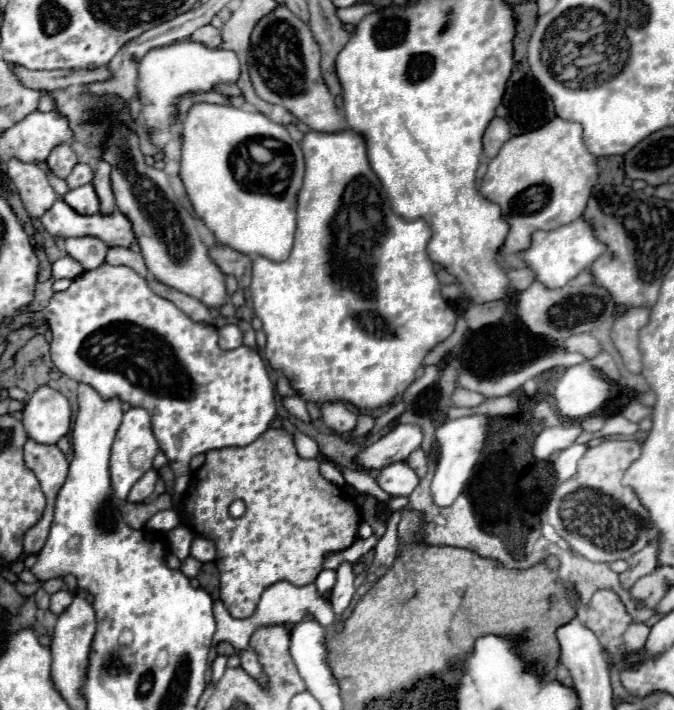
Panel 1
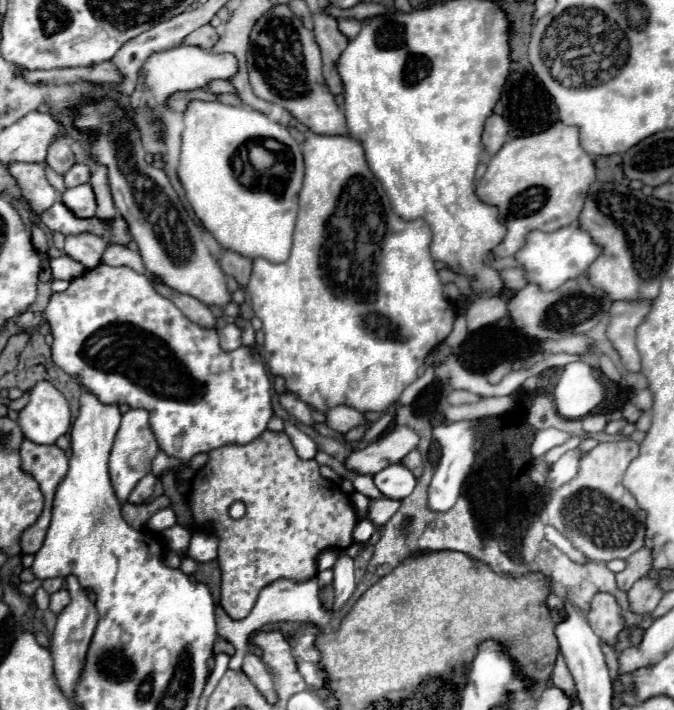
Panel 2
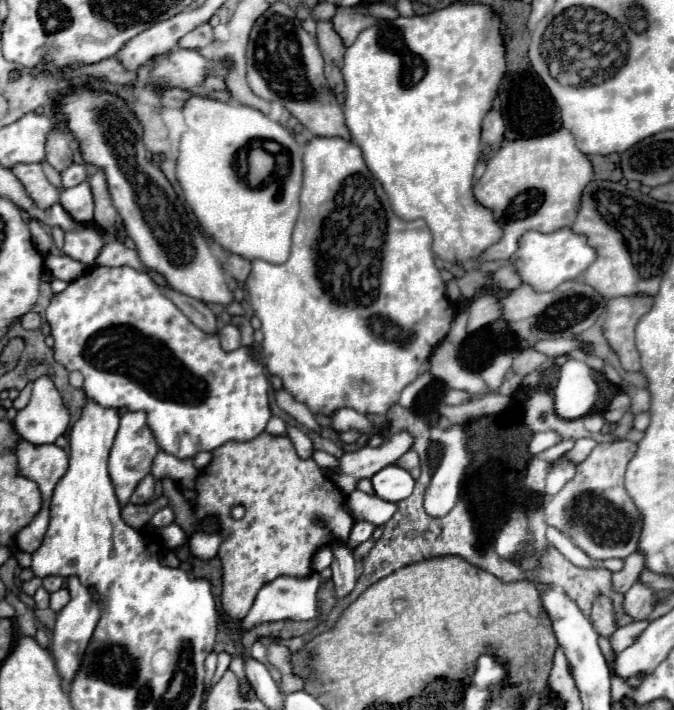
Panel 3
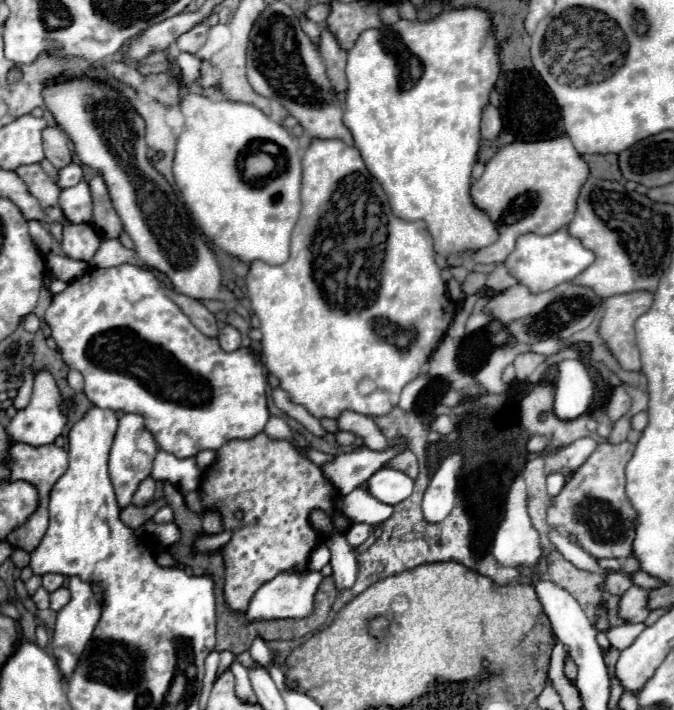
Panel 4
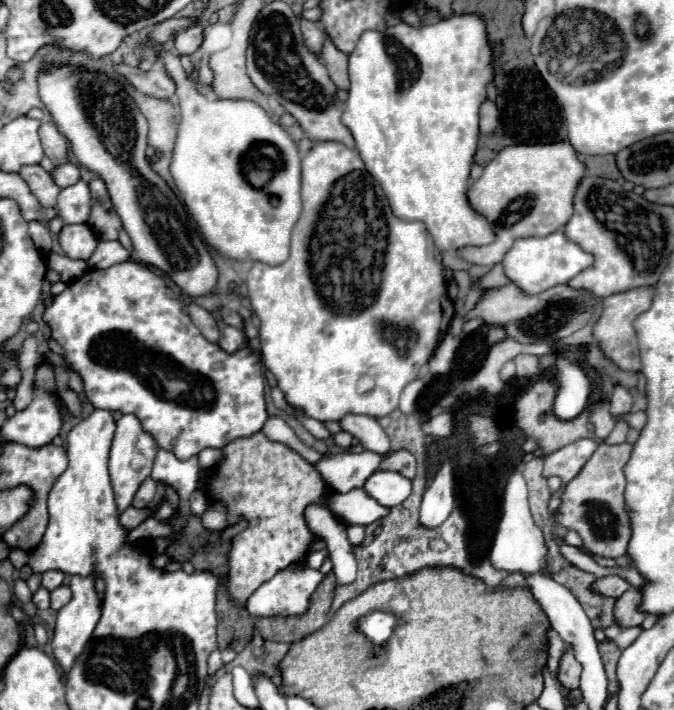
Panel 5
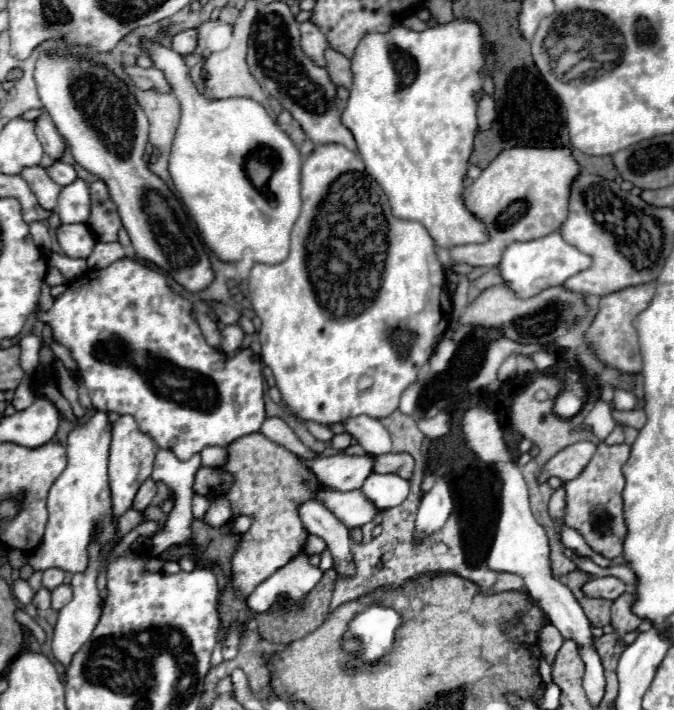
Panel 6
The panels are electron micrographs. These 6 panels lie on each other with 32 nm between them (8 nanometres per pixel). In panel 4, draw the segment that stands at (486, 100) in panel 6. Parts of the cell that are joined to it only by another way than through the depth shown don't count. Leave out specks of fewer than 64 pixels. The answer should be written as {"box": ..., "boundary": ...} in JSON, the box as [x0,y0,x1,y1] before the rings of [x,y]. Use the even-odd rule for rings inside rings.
{"box":[482,106,502,142],"boundary":[[[488,106],[482,116],[482,140],[490,142],[496,140],[502,132],[502,118],[494,106]]]}

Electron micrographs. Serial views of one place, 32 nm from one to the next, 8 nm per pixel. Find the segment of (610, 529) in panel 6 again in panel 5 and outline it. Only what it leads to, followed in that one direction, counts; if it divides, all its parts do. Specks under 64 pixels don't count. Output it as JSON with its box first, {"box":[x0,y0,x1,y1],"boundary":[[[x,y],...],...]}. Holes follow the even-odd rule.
{"box":[550,442,632,558],"boundary":[[[606,442],[598,444],[596,452],[584,464],[584,468],[564,486],[564,494],[560,496],[560,506],[550,514],[550,520],[558,530],[572,530],[582,538],[584,548],[592,556],[602,558],[622,558],[628,556],[628,542],[632,538],[630,526],[630,510],[624,500],[624,466],[630,460],[632,444],[624,442],[618,446],[610,446]]]}

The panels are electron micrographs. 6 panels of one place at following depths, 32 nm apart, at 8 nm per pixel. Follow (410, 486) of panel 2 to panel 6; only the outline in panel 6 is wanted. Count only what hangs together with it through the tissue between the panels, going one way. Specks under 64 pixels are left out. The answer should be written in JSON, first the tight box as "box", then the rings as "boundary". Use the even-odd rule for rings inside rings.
{"box":[362,474,410,510],"boundary":[[[370,474],[362,486],[366,498],[370,498],[378,508],[388,510],[402,504],[410,492],[410,482],[398,474]]]}

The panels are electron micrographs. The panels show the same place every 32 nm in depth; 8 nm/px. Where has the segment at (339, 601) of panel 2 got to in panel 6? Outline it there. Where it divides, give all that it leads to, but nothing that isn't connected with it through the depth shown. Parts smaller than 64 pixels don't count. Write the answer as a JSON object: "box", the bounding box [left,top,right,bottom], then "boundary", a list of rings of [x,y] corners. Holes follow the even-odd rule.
{"box":[300,500,356,578],"boundary":[[[308,500],[300,506],[300,518],[310,534],[320,536],[332,552],[334,570],[340,578],[352,578],[356,566],[350,552],[350,536],[346,526],[318,500]]]}

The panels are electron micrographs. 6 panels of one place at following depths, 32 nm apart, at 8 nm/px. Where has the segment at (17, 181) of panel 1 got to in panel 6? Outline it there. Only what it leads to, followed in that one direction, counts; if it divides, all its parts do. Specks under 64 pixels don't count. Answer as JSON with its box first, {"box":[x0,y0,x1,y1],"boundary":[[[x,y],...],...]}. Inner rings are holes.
{"box":[20,166,62,210],"boundary":[[[42,166],[24,168],[20,172],[20,176],[28,182],[30,190],[34,192],[34,196],[38,198],[38,202],[40,202],[42,208],[52,210],[56,206],[56,200],[58,200],[58,194],[60,194],[62,188],[46,174],[46,170]]]}

